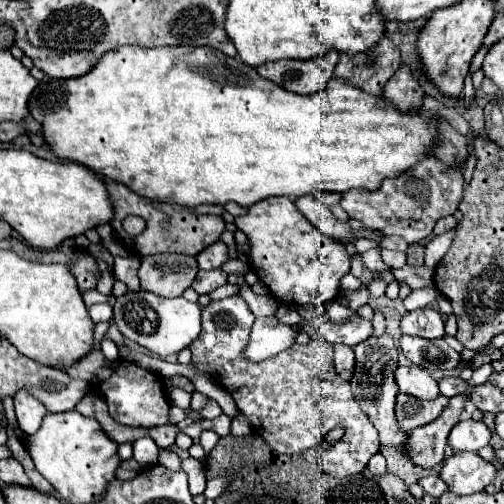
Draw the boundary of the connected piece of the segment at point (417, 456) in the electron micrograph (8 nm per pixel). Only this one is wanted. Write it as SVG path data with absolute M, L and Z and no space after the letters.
M459 394L449 400L447 410L443 410L441 418L425 424L421 428L413 428L407 432L407 440L401 446L401 454L407 456L417 468L433 468L443 460L443 452L447 446L447 438L451 428L459 422L459 414L463 406L469 402L465 394Z

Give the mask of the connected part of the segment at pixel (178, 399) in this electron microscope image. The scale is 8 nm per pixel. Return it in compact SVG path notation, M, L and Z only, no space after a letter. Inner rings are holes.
M173 388L169 392L169 400L171 400L171 404L175 404L175 406L179 406L179 408L185 410L185 408L190 408L191 394L189 392L183 392L179 388Z

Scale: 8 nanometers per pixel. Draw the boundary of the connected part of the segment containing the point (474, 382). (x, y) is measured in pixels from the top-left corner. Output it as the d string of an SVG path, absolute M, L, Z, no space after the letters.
M483 364L481 368L477 368L477 370L473 372L473 376L471 376L471 380L469 380L469 386L479 386L479 384L483 384L483 382L491 376L491 372L493 372L493 366L491 366L491 364Z

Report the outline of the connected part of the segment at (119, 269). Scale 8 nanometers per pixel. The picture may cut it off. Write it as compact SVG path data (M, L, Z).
M115 256L115 278L125 282L129 290L139 290L139 278L137 278L137 270L139 270L139 260L137 258L123 258L123 256Z

